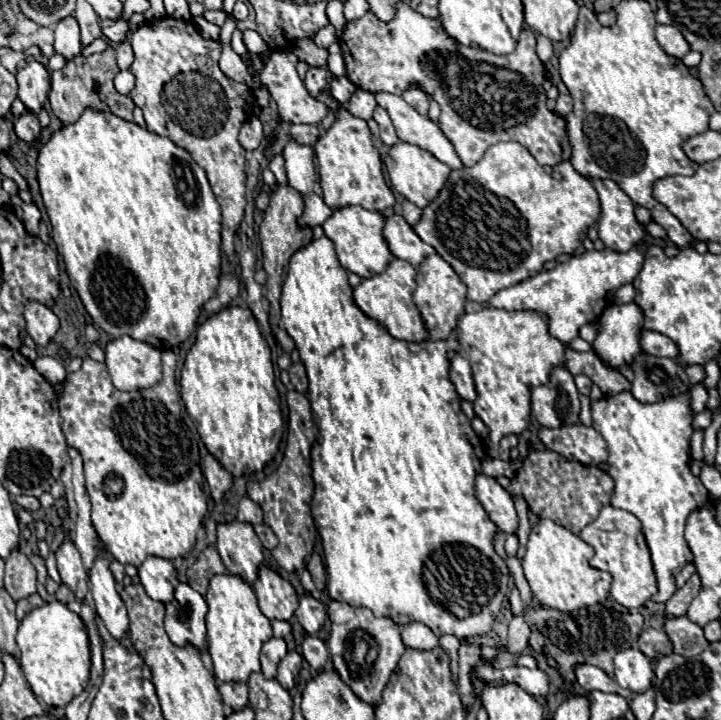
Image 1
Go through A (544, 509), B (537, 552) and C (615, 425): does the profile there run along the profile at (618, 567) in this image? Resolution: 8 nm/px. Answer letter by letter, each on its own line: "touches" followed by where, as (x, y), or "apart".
A: touches (593, 519)
B: touches (595, 567)
C: touches (645, 542)

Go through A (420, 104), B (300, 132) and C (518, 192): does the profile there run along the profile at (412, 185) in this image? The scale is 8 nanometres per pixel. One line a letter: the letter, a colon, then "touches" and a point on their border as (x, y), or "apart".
A: apart
B: apart
C: touches (439, 191)

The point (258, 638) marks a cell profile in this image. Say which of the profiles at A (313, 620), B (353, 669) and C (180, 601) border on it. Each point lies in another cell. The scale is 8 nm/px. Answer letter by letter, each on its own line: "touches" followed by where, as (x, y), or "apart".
A: apart
B: apart
C: touches (205, 623)

